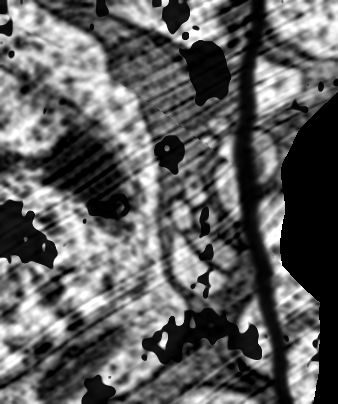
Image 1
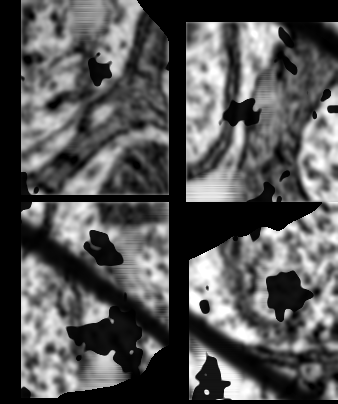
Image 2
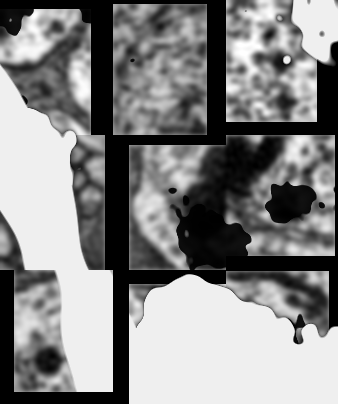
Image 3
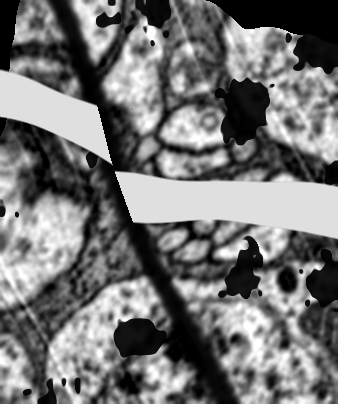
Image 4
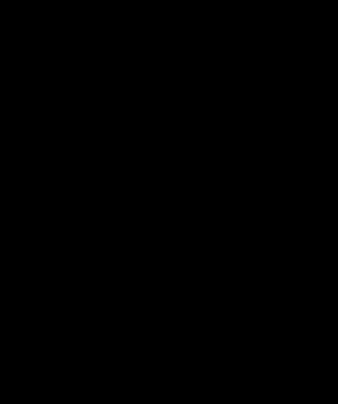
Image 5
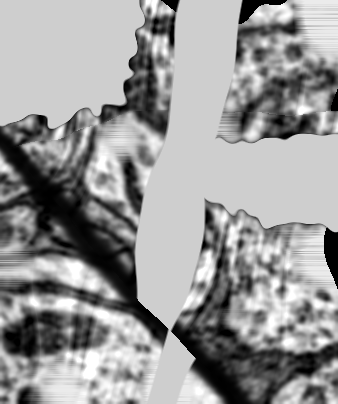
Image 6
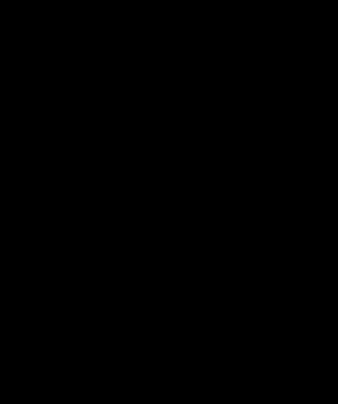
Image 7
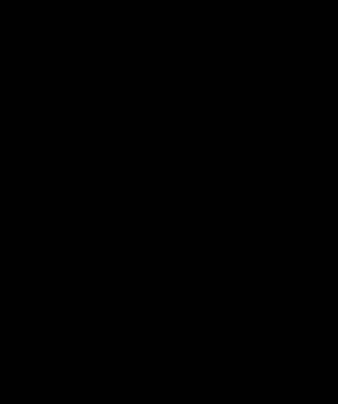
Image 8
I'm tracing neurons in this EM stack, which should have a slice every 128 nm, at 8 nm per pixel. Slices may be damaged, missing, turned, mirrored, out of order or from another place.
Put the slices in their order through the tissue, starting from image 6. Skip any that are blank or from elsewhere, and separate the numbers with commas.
6, 2, 4, 1, 3

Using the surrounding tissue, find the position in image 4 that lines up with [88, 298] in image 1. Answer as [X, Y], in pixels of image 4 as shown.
[289, 346]

